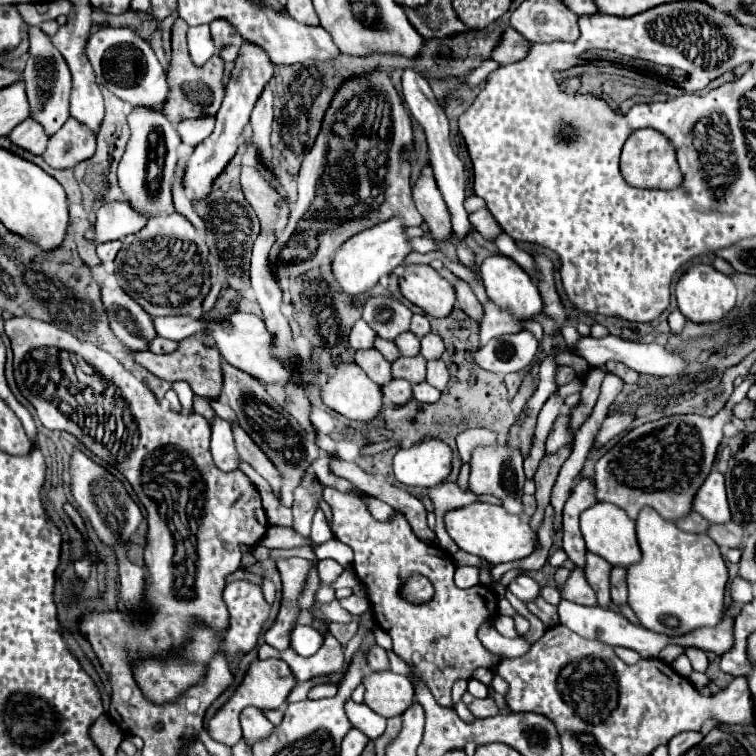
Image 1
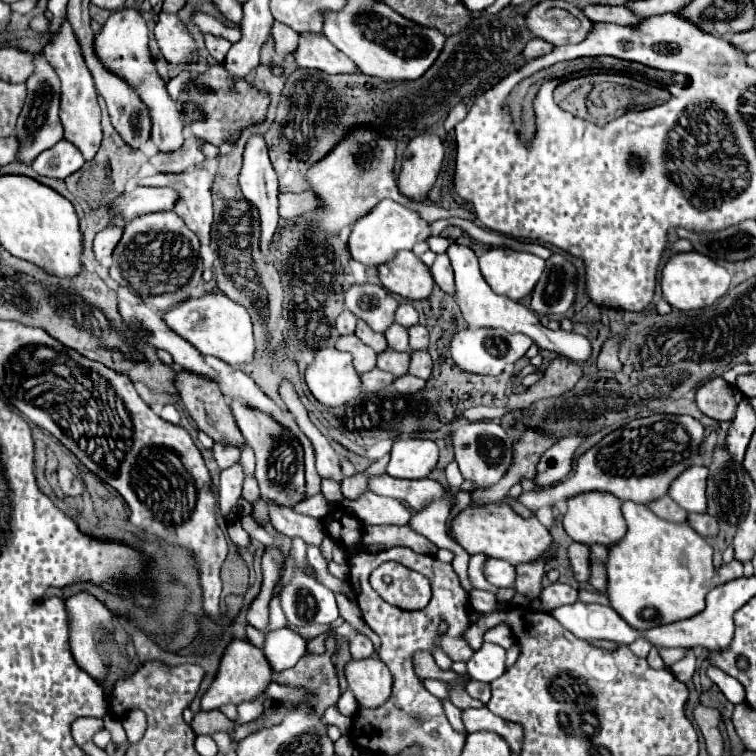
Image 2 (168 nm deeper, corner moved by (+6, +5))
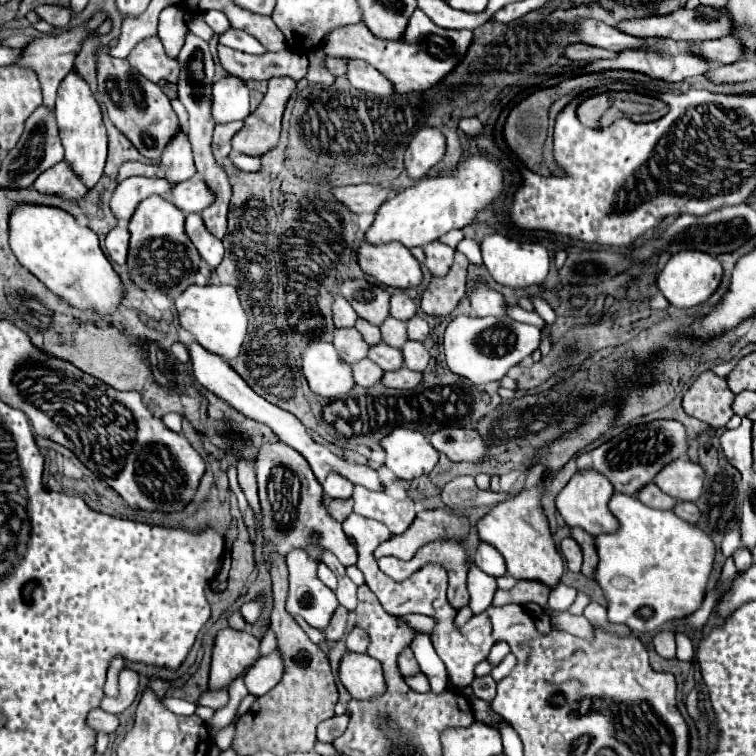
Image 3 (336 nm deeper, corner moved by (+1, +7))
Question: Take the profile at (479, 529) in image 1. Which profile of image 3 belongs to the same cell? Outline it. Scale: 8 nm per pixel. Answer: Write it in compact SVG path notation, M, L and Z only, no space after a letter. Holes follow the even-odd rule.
M540 481L532 489L516 495L514 499L496 505L484 519L478 521L478 533L480 533L482 541L490 543L492 547L496 547L502 553L508 575L512 575L518 581L520 579L522 581L540 581L540 583L548 585L550 589L554 589L562 579L564 559L556 551L552 533L548 529L548 521L540 507L540 497L542 497L544 489L546 489L546 483Z

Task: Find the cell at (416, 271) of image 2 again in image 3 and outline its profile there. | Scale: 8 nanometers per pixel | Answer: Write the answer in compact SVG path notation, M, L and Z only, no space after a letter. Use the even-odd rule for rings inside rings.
M362 243L358 249L358 265L366 275L372 275L388 287L408 289L422 281L416 257L402 243L386 243L382 247Z

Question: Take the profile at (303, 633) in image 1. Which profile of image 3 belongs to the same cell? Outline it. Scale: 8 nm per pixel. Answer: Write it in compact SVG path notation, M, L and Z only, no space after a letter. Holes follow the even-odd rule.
M272 651L268 657L256 661L254 667L248 669L244 683L250 695L262 697L266 695L278 681L282 679L282 659L278 651Z

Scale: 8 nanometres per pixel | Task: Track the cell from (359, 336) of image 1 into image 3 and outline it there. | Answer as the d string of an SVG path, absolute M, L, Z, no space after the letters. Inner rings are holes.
M342 295L334 297L332 317L334 317L336 327L354 327L356 319L358 319L358 315L352 311L352 305Z

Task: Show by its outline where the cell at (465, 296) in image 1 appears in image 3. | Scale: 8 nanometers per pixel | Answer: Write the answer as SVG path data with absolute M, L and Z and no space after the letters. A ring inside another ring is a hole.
M434 241L424 247L424 253L426 253L426 267L430 269L430 273L436 277L438 275L444 277L452 265L454 249L450 249L448 245L444 245L440 241Z

